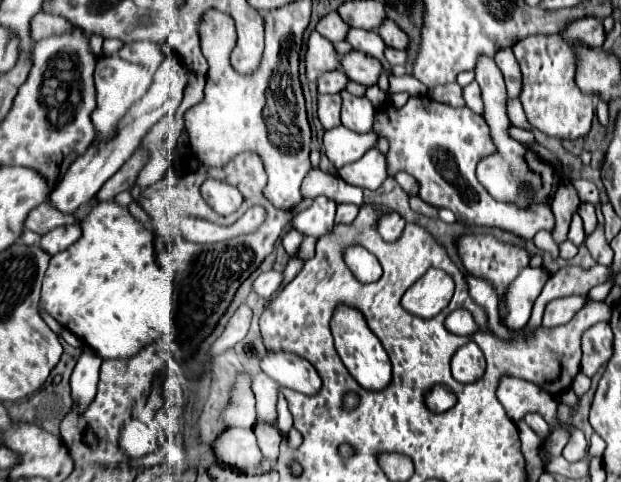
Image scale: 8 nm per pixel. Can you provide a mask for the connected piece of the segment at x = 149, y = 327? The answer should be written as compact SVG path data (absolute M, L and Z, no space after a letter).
M117 202L97 204L81 222L81 230L81 238L71 248L51 256L41 288L43 308L101 358L131 358L145 346L171 334L173 288L171 278L155 260L153 234Z

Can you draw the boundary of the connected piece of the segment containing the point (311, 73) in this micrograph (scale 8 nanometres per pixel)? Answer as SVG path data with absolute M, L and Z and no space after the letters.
M311 32L307 42L307 76L311 80L311 88L323 72L337 68L341 68L341 60L335 46L319 32Z

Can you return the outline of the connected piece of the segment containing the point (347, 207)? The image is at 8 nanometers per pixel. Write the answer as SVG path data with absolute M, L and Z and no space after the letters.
M339 204L337 206L337 216L335 216L335 224L351 224L355 220L359 212L359 206L353 204Z

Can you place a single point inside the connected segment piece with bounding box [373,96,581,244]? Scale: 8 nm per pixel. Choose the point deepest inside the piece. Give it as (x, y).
(440, 145)

